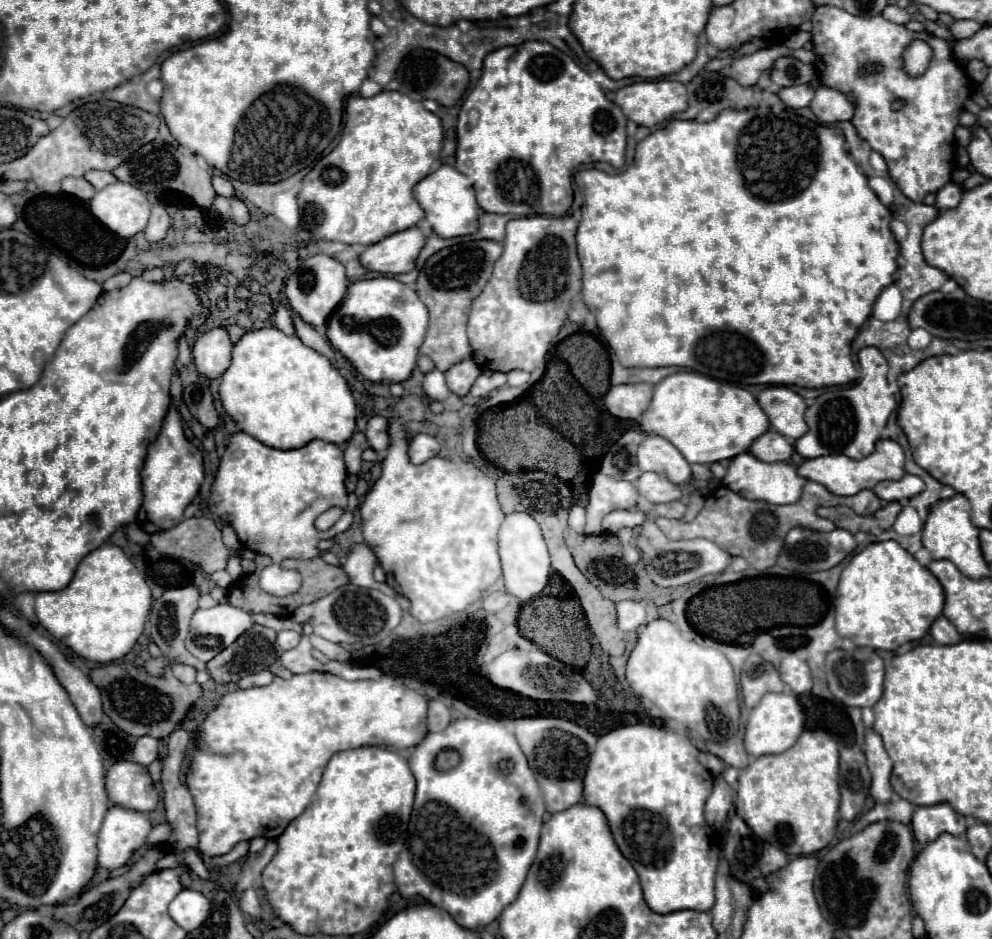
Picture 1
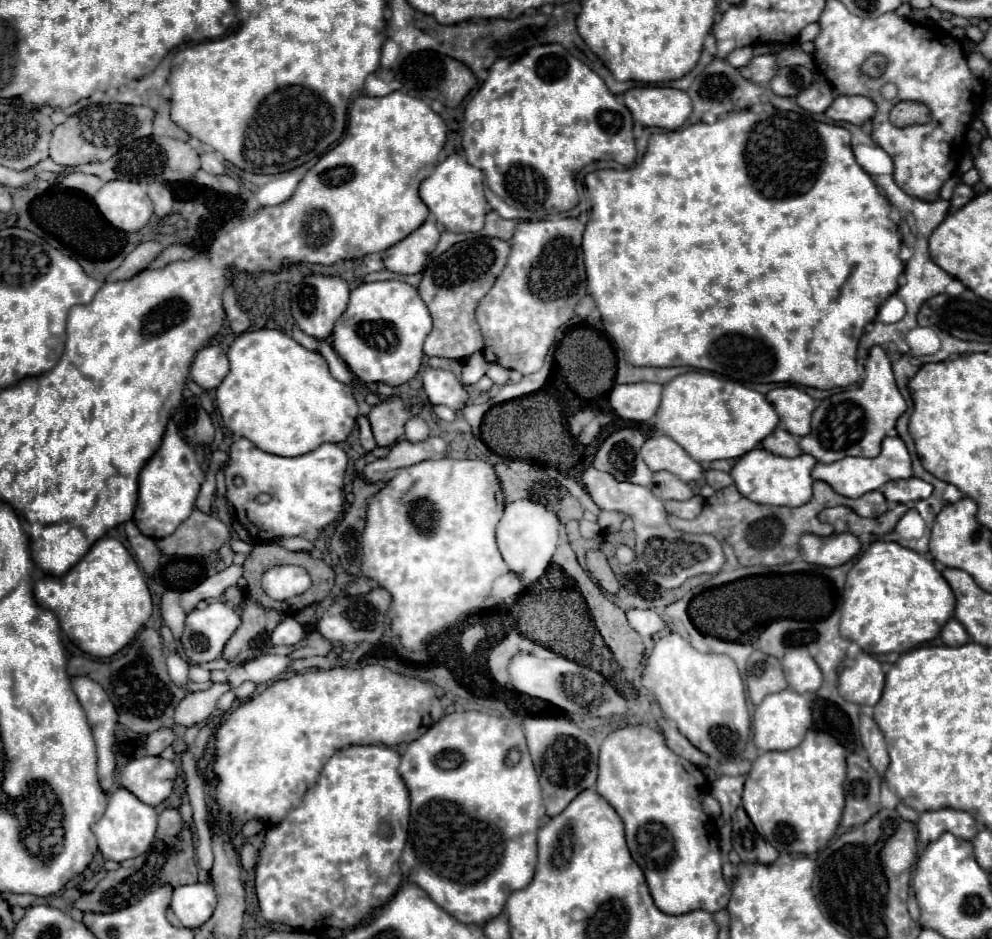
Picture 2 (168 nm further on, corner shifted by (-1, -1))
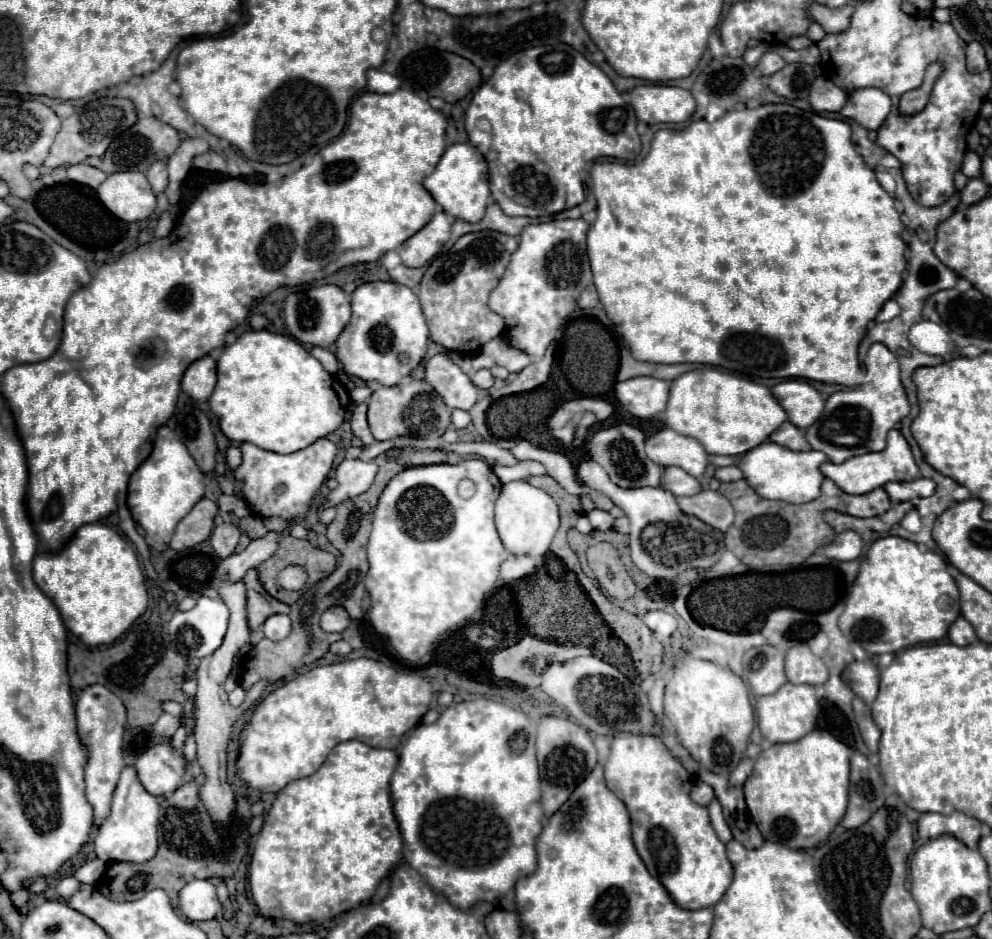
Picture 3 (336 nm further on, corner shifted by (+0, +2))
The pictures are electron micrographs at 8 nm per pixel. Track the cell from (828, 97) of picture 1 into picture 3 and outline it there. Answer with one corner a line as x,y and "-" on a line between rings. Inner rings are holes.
866,87
850,93
846,105
840,109
840,115
854,119
866,129
878,129
890,113
890,107
892,101
886,93
876,87

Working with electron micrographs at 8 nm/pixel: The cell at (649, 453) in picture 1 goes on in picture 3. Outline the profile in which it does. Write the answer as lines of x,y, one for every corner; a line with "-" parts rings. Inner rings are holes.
662,429
646,441
646,455
662,467
676,465
686,473
700,477
708,465
708,455
704,447
672,429

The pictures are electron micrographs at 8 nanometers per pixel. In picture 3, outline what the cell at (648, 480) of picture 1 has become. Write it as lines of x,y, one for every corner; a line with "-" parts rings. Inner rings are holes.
666,467
664,469
664,475
662,475
662,489
674,493
676,497
682,497
682,495
696,495
700,493
702,485
698,483
696,477
688,475
684,469
680,467

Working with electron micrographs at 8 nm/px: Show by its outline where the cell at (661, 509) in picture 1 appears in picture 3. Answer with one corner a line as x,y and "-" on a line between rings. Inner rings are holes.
706,489
692,497
678,497
676,501
686,515
694,515
700,521
706,521
710,527
718,529
720,533
726,533
734,521
734,509
730,501
718,495
716,491

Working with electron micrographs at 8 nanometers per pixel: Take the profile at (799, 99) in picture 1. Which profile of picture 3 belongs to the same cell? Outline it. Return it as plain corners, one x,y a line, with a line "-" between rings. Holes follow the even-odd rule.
818,77
814,81
810,97
808,97
812,109
818,111
818,113
840,111
842,105
846,103
846,99
848,99
848,95
840,87
836,87
830,79
826,79
826,77

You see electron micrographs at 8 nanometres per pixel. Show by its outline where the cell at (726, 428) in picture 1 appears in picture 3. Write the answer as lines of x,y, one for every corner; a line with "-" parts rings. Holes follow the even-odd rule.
673,364
673,365
698,365
696,371
684,373
682,377
674,379
670,385
670,401
664,411
664,423
682,433
684,437
694,437
708,455
744,455
746,451
754,449
756,445
764,443
774,429
778,429
786,421
786,411
780,403
772,397
770,389
764,385
730,373
722,368
704,364

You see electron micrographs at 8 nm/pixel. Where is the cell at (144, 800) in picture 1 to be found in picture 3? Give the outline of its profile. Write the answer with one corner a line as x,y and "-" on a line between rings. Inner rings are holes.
160,743
142,753
136,759
134,769
144,789
158,797
174,793
174,789
180,785
184,777
184,759
168,743

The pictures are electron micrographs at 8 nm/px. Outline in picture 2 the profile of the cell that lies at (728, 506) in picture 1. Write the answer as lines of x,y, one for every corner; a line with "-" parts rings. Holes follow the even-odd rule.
815,482
813,484
813,498
805,506
799,508
787,508
787,506
763,506
747,500
739,494
735,486
727,486
717,490
711,498
707,498
703,512
693,520
683,520
677,516
669,516
671,528
679,528
681,532
695,532
695,534
711,534
717,540
729,540
731,548
735,550
737,560
743,566
779,566
789,564
795,558
799,558
799,546
795,546
801,538
801,534
817,534
817,536
829,536
831,526
823,524
817,516
823,508
829,506
847,506
853,508
863,518
877,518
883,512
889,510
885,496
875,490
867,492
861,498
845,498
837,494
827,482
-
723,536
723,538
721,538

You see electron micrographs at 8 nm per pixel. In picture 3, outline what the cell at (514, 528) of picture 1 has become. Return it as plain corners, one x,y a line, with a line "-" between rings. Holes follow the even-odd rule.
510,481
502,485
502,493
496,501
496,529
508,553
528,555
534,559
544,557
558,531
558,525
558,505
546,491
532,487
526,481

